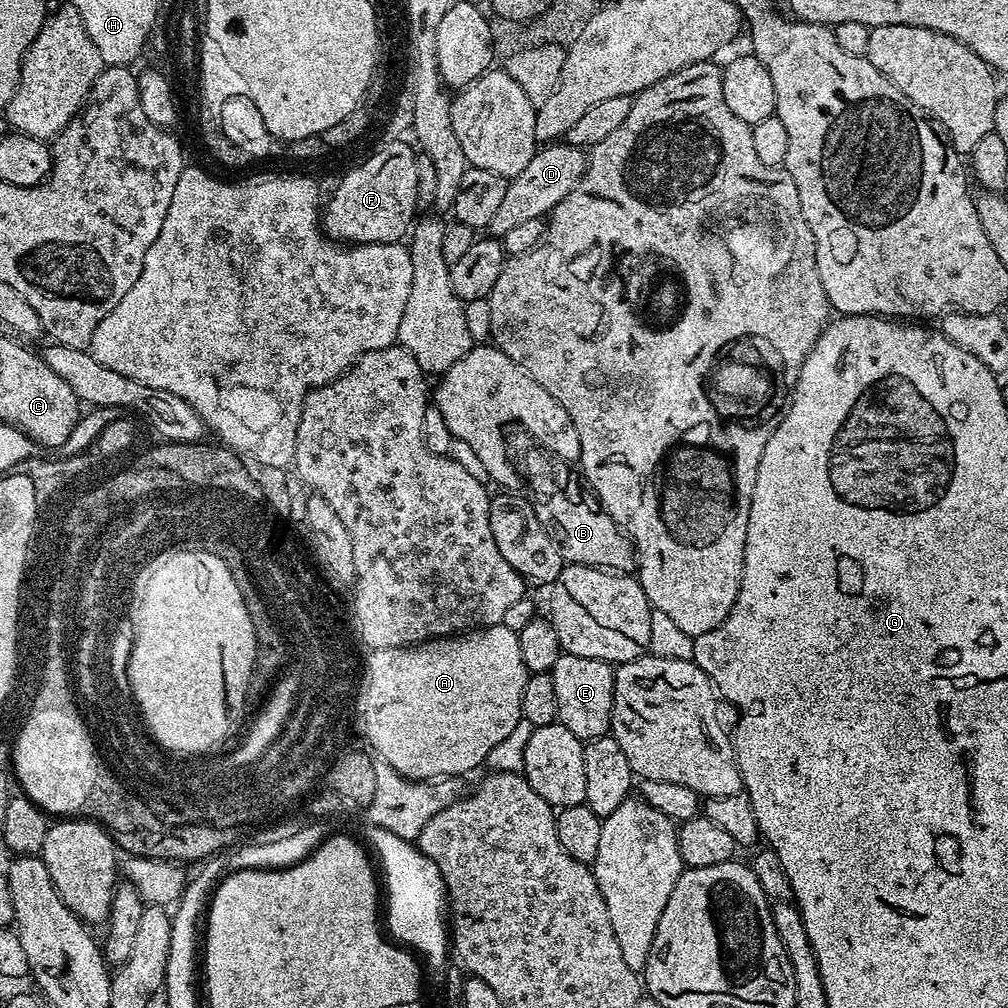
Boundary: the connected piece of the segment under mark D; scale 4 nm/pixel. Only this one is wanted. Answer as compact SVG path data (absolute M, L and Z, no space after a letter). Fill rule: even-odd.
M552 142L543 145L530 160L529 165L520 174L508 180L505 197L500 207L490 218L487 233L494 238L522 227L524 224L540 217L545 217L574 188L585 170L587 157L577 146L565 142Z

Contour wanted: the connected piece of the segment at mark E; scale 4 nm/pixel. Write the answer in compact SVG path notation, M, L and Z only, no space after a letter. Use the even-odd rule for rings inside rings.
M562 654L554 662L551 670L554 682L554 698L558 700L556 719L581 740L587 742L607 736L612 723L612 694L614 688L614 668L607 660L582 658Z

